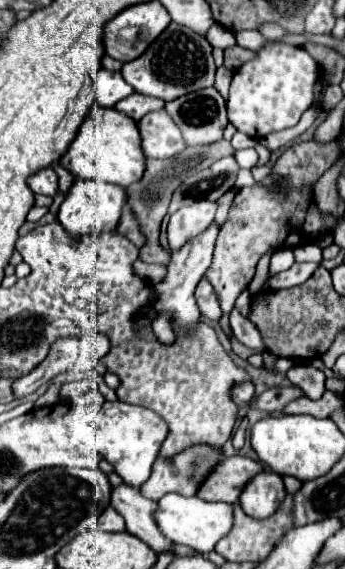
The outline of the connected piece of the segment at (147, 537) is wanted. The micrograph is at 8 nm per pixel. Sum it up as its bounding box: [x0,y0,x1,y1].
[111,485,173,553]

